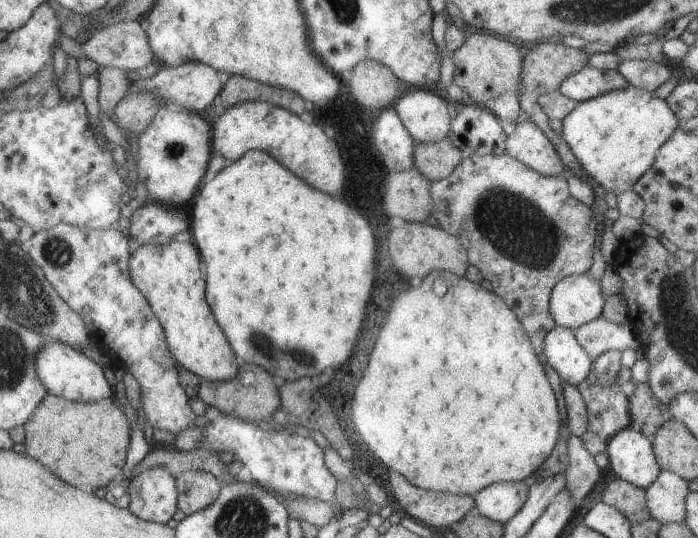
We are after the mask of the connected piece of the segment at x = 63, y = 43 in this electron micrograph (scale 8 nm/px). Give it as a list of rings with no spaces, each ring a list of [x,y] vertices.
[[[130,20],[112,24],[112,26],[104,26],[102,30],[98,30],[94,36],[90,37],[84,44],[78,44],[77,41],[71,40],[68,36],[64,36],[60,32],[60,40],[58,40],[61,48],[76,59],[87,58],[102,67],[120,68],[126,72],[142,69],[149,63],[155,62],[154,52],[150,48],[148,36],[144,32],[144,28],[140,26],[139,21]]]

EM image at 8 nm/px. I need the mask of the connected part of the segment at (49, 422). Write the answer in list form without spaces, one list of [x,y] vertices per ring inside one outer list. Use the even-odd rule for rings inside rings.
[[[48,395],[26,420],[24,430],[28,454],[82,492],[106,487],[122,475],[130,445],[130,422],[115,398],[78,403]]]

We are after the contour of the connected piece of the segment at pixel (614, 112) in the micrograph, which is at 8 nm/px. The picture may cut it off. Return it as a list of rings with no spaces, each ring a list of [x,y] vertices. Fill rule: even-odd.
[[[629,85],[628,88],[606,92],[591,100],[578,102],[574,111],[563,119],[563,138],[589,177],[604,192],[618,193],[633,189],[636,180],[654,164],[657,151],[672,137],[674,130],[678,129],[678,124],[678,116],[670,110],[664,98],[658,98],[654,91]]]

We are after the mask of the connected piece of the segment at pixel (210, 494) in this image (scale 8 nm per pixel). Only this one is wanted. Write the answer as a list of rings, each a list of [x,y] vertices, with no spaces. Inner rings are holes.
[[[186,470],[176,479],[178,490],[178,509],[188,516],[210,506],[218,496],[223,485],[208,472],[200,470]]]

